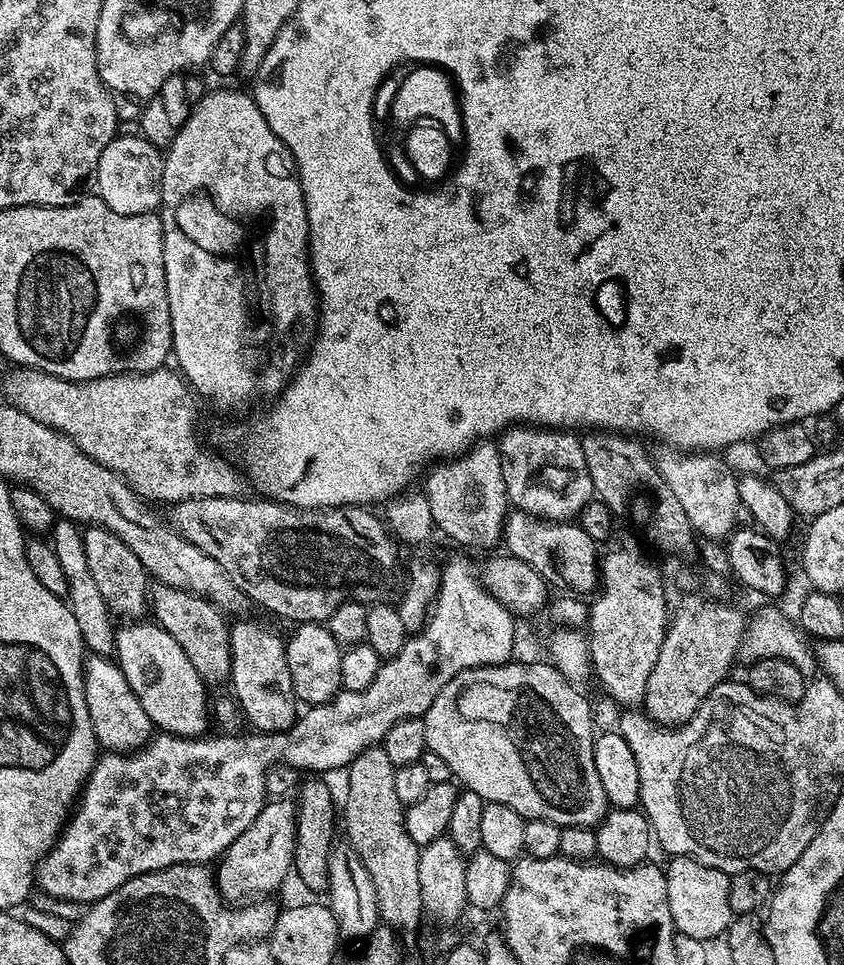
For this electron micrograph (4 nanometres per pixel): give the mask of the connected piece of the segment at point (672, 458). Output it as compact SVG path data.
M664 450L661 456L655 457L656 467L660 470L660 477L674 490L682 510L686 510L686 518L690 518L692 531L697 537L706 540L723 541L737 527L736 515L741 515L742 505L738 486L740 485L737 473L732 473L732 468L723 460L723 455L711 452L698 452L695 450Z

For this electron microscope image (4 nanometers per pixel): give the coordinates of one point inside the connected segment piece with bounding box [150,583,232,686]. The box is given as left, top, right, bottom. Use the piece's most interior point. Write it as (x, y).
(197, 625)

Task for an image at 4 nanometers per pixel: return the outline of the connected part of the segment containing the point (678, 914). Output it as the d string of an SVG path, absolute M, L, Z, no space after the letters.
M673 856L667 862L669 864L666 864L664 877L666 878L666 894L673 929L682 934L690 934L690 938L698 938L703 941L723 937L734 919L734 914L730 910L729 873L706 866L701 860L695 860L693 856Z

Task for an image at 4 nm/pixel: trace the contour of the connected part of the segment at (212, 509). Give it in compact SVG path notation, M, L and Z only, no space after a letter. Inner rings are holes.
M211 496L210 498L190 498L189 500L183 500L177 504L171 505L166 512L167 519L170 521L173 528L176 529L178 534L182 534L182 538L186 538L186 542L190 542L194 546L198 546L198 550L202 550L202 554L210 554L210 558L214 558L214 562L218 562L218 566L222 566L222 570L226 570L228 577L233 580L238 587L244 591L245 597L249 601L252 600L256 604L261 604L268 612L273 612L276 616L281 616L284 620L292 620L291 622L327 622L330 618L330 614L334 614L334 610L338 610L338 606L342 606L342 602L346 602L348 599L357 600L359 604L367 604L369 606L383 601L384 596L388 592L388 584L384 579L391 574L396 568L396 547L398 547L397 541L394 539L392 532L389 531L387 523L378 515L375 516L375 511L369 510L364 506L345 506L343 508L292 508L289 504L278 504L274 500L269 500L267 498L255 498L256 500L244 500L240 496ZM300 528L324 528L324 532L300 532Z

